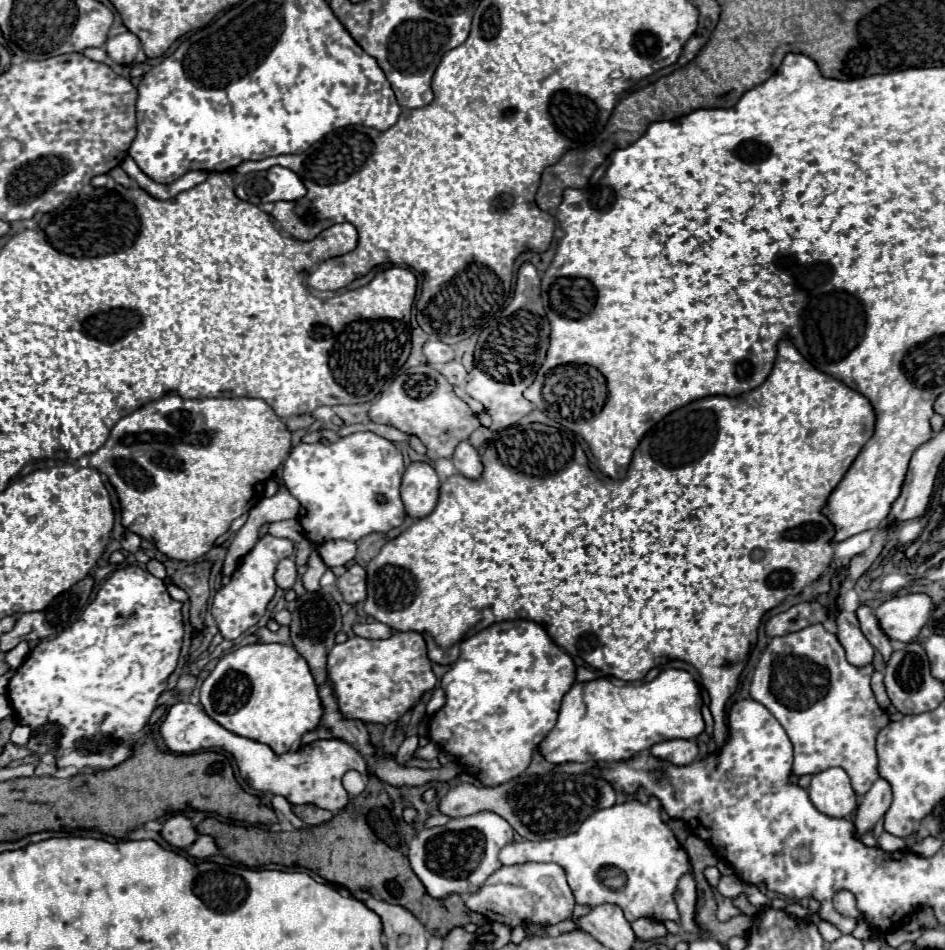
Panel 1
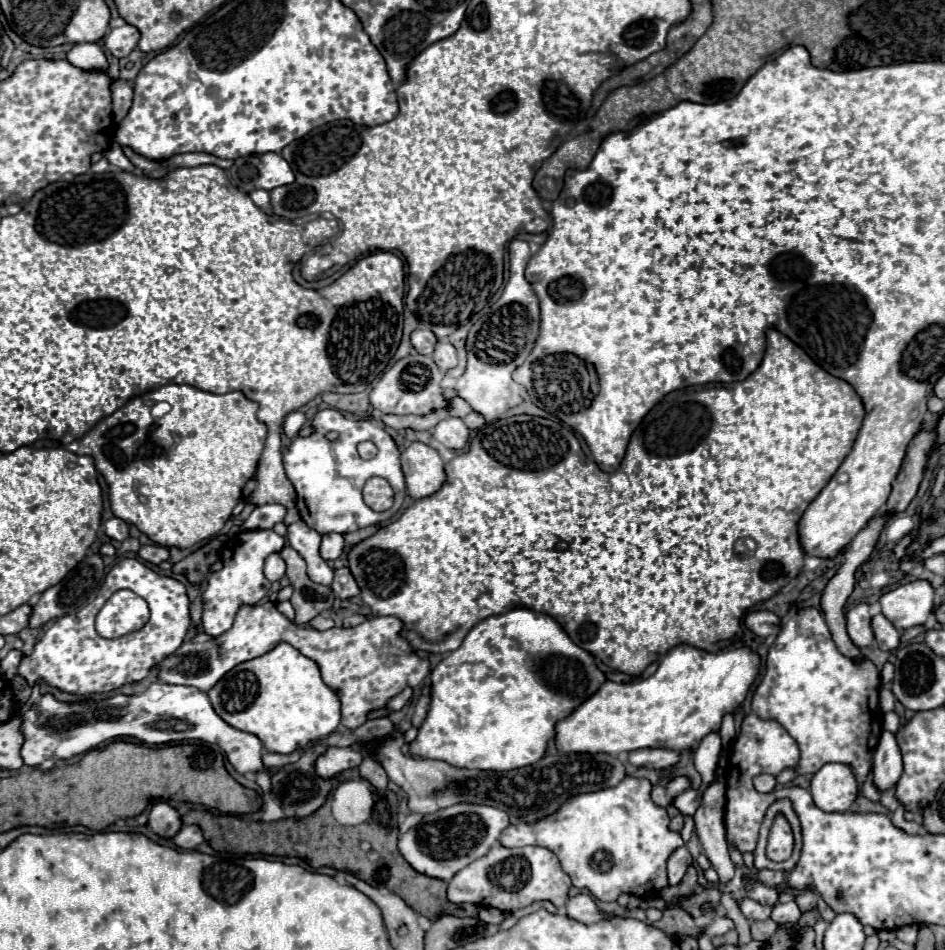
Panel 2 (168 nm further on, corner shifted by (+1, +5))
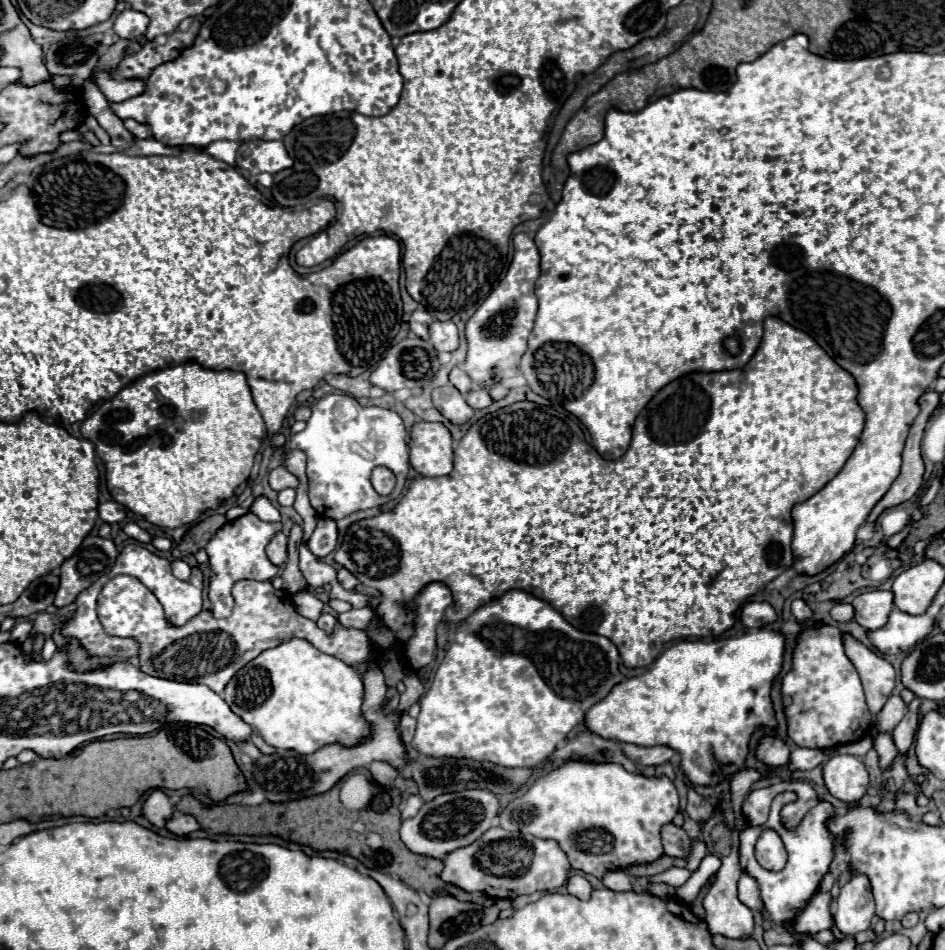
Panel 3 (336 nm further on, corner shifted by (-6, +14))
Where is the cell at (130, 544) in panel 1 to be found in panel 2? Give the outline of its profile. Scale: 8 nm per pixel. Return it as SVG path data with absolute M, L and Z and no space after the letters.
M111 517L103 523L105 527L105 533L111 537L111 539L117 539L117 541L123 541L129 537L129 525L123 521L123 519L117 519L117 517Z

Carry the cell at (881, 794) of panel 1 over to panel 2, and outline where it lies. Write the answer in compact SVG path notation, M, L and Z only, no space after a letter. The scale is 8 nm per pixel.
M883 731L873 751L873 783L879 787L879 791L887 791L899 781L901 773L903 761L895 733Z

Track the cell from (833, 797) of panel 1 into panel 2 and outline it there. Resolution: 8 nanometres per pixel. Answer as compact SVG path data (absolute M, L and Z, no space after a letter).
M827 763L813 775L811 795L823 811L849 811L859 795L859 783L849 765Z

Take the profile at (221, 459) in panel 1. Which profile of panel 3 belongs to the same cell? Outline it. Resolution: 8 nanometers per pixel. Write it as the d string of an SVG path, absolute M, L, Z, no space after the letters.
M194 362L146 374L100 404L84 422L82 438L96 446L106 464L110 496L160 528L190 526L206 510L218 510L234 490L250 478L254 458L266 438L266 424L258 412L246 376L240 372L204 370Z

